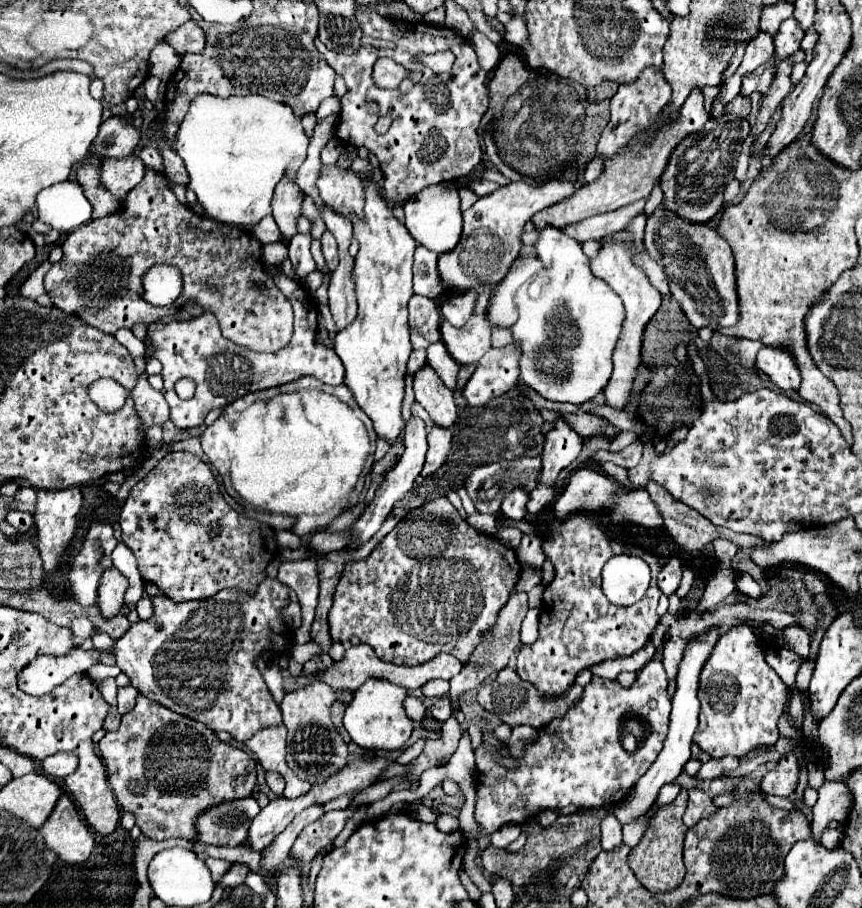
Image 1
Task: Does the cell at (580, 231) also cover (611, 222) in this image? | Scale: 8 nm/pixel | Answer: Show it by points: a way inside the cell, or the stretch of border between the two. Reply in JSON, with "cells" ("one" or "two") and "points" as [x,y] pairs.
{"cells":"one","points":[[595,224]]}

